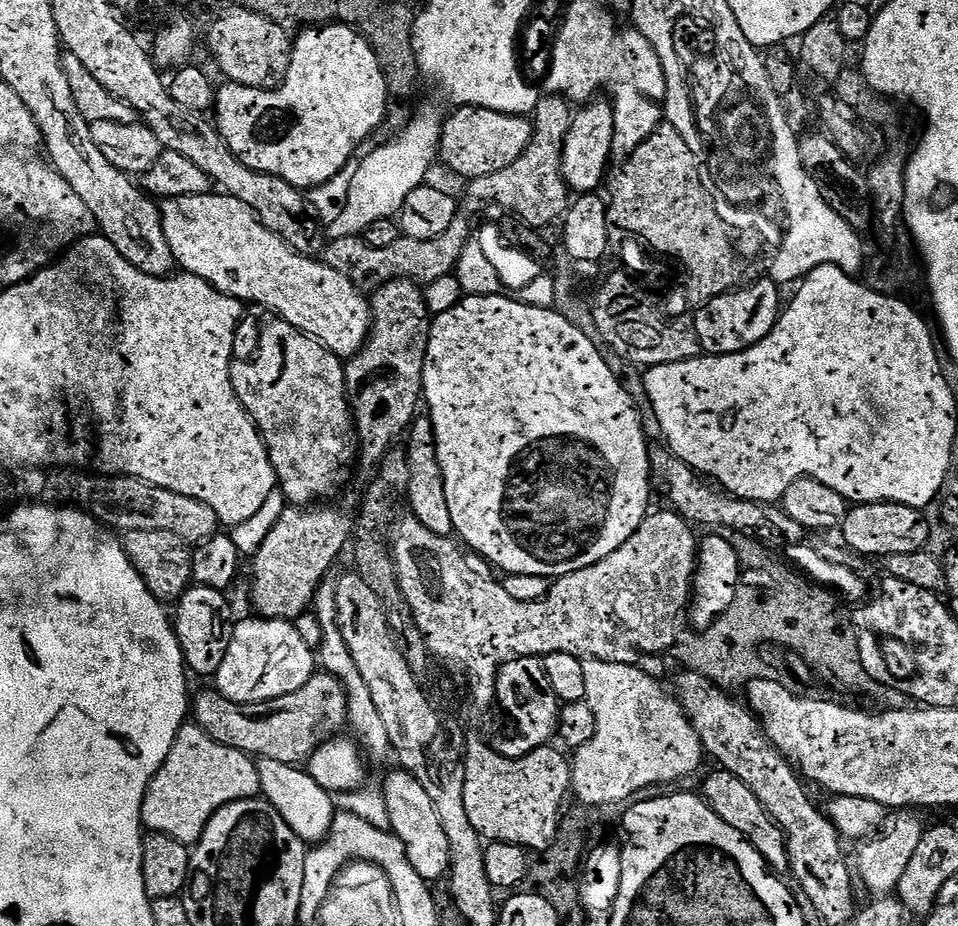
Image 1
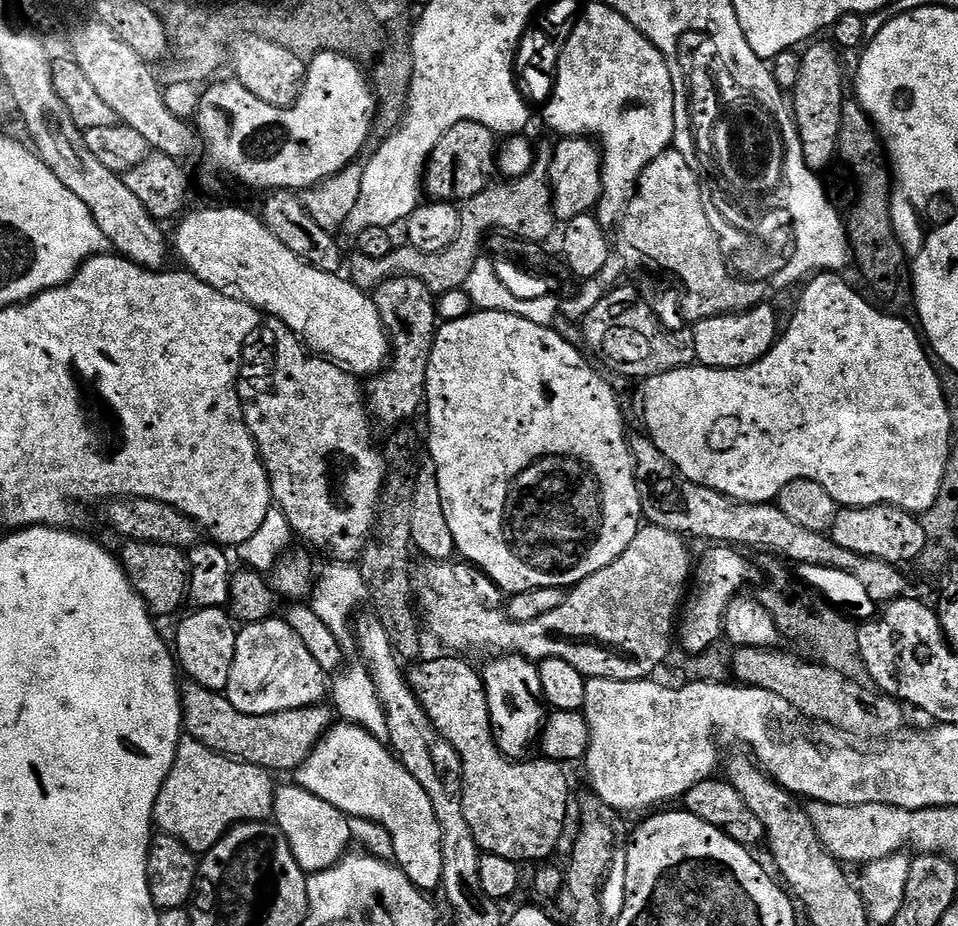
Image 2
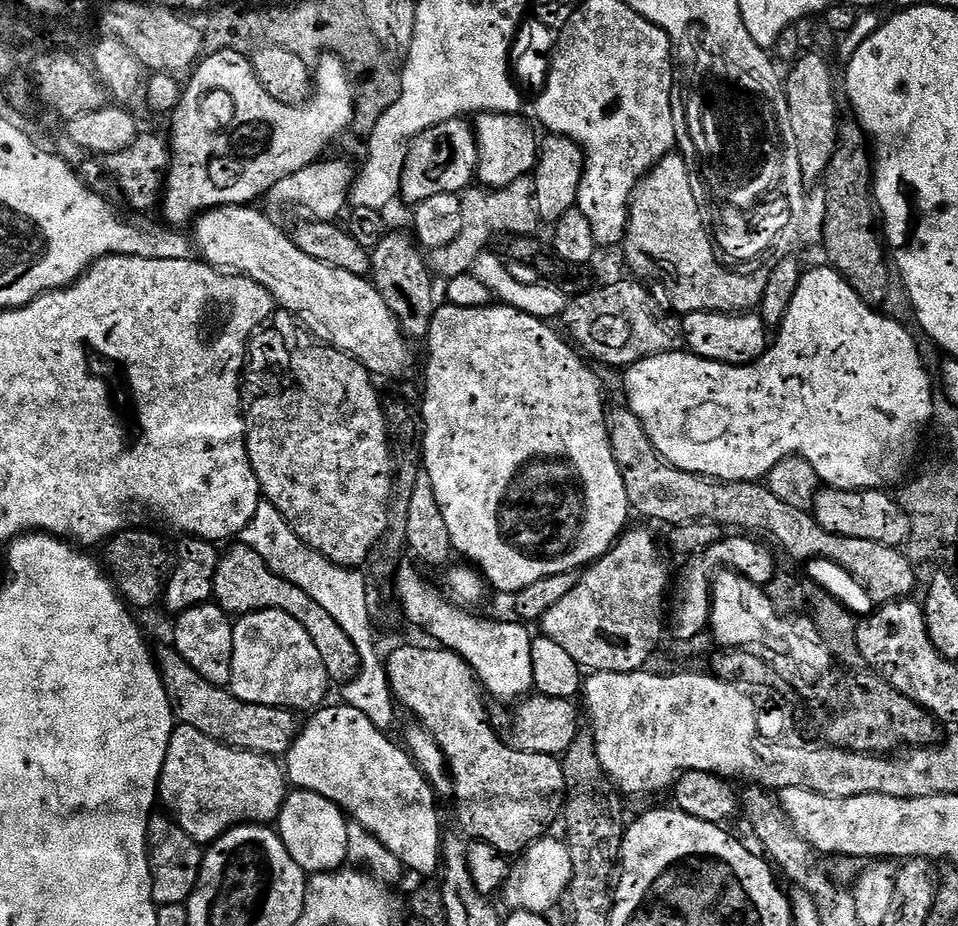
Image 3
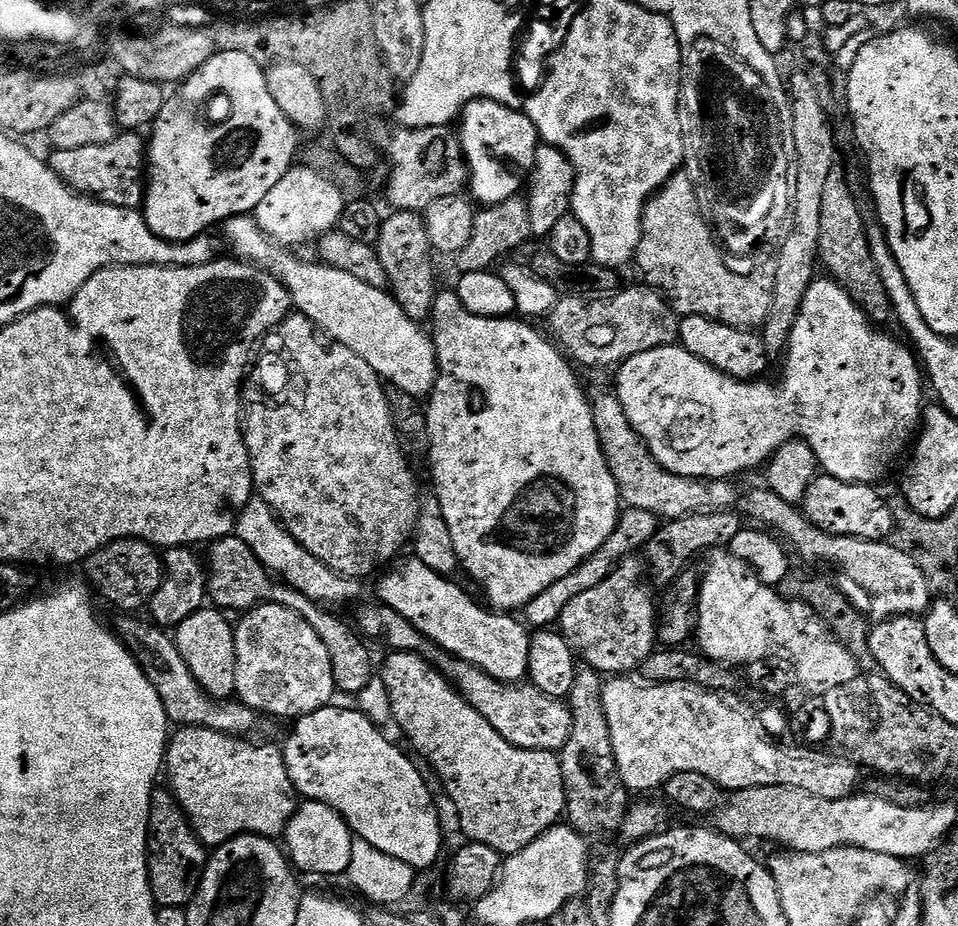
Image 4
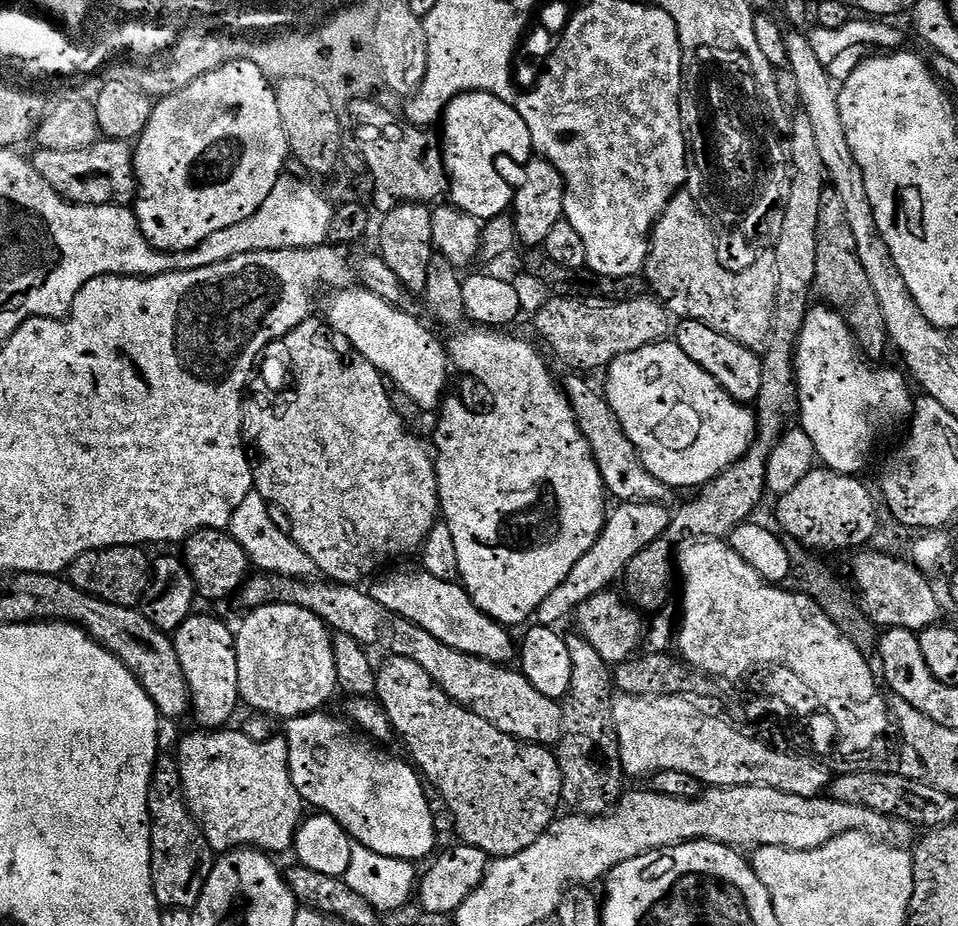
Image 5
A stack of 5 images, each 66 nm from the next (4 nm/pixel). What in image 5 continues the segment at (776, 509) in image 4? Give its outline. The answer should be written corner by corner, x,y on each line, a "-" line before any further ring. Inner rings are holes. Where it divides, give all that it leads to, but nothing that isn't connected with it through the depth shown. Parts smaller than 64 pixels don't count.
871,550
857,551
852,558
852,576
856,579
854,588
860,607
877,629
905,628
919,634
941,623
940,600
931,582
924,577
927,575
911,559

